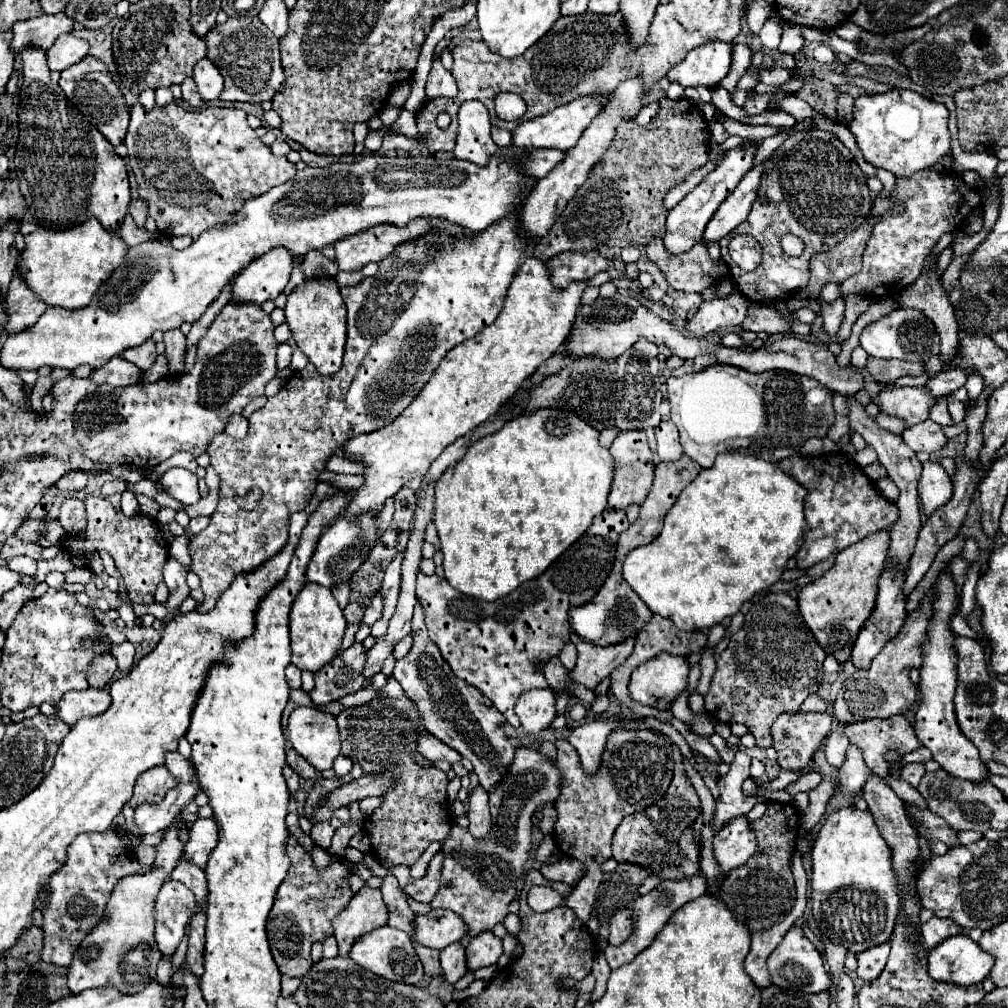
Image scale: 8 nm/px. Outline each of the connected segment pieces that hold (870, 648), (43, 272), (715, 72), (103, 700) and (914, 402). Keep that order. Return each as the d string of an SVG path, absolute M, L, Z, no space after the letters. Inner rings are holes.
M889 568L883 570L883 574L879 578L879 594L877 594L875 610L873 610L871 618L865 622L865 626L859 632L857 642L853 646L851 662L853 662L855 668L867 670L871 666L871 660L881 652L881 648L899 634L899 630L901 630L901 626L903 626L903 622L907 618L905 596L903 596L903 582L905 582L905 572L897 572L897 570L889 570Z
M91 218L71 230L53 232L47 228L37 228L27 234L17 270L29 290L47 306L79 310L91 302L97 288L123 262L125 252L127 244L119 238L119 234L105 232L99 220Z
M709 42L707 46L699 46L699 50L691 50L687 58L667 74L671 82L679 82L683 88L715 88L729 72L731 64L731 46L725 42Z
M87 688L83 692L67 692L55 706L57 716L61 716L69 726L83 716L99 716L111 706L111 696L105 690Z
M883 386L879 394L881 410L905 420L909 426L925 422L929 418L929 410L937 404L937 398L929 394L927 388L893 388L887 390Z

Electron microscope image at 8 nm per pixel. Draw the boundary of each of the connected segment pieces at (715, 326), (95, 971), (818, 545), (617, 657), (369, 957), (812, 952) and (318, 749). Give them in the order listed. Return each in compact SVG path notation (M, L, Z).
M733 292L729 298L715 298L709 302L703 302L699 306L699 312L685 324L685 330L691 338L703 338L709 332L715 330L733 330L737 328L749 308L749 300L741 292Z
M179 816L179 822L165 830L165 838L157 846L157 860L155 860L155 866L157 868L153 872L143 874L143 876L141 874L127 876L127 878L123 878L123 882L119 886L115 886L115 890L111 894L111 900L107 904L107 916L105 916L105 920L79 944L79 948L77 948L75 956L73 956L73 962L71 962L69 974L67 974L71 994L81 994L87 988L105 988L105 986L113 986L121 994L137 994L137 992L141 992L155 978L157 964L159 964L161 956L155 950L153 904L155 904L155 894L159 892L159 886L163 886L163 882L169 878L171 870L177 866L179 856L183 852L183 844L179 842L179 836L177 836L181 826L187 826L189 828L189 824L185 820L181 820L181 816Z
M839 454L839 462L831 462L829 456L817 458L787 458L779 462L781 468L791 474L797 482L807 488L805 496L805 518L809 532L801 550L797 552L797 568L811 568L817 562L825 560L831 554L841 552L843 548L859 542L867 534L889 530L897 520L897 506L885 500L875 484L863 474L863 470L853 464L849 456Z
M574 632L570 633L570 641L576 645L577 666L569 674L575 682L587 686L589 690L595 690L597 684L607 678L613 668L621 666L631 656L635 644L635 638L627 638L615 646L601 648L581 640Z
M383 926L377 930L371 930L367 934L363 934L361 938L355 940L349 956L365 970L371 970L377 976L395 980L395 982L407 982L417 986L423 978L423 964L419 962L415 948L411 946L411 940L407 938L407 934L403 934L403 930L395 930L391 926Z
M797 924L785 934L781 946L777 946L775 952L769 956L767 966L771 972L773 986L779 986L779 988L793 988L793 990L803 990L807 994L817 994L817 992L829 990L831 986L831 974L825 970L821 954Z
M299 706L291 712L287 730L293 748L315 770L333 768L333 760L339 756L341 750L341 738L337 720L331 714Z

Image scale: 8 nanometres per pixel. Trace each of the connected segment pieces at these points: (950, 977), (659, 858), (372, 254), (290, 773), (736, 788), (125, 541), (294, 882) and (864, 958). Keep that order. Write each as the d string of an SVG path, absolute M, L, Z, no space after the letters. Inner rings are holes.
M959 934L941 942L929 952L927 972L935 982L971 986L983 982L993 966L993 958L979 950L979 944L969 936Z
M635 812L627 818L623 818L623 822L617 826L615 834L613 834L613 858L623 864L637 864L643 868L651 868L651 874L663 878L663 880L681 880L681 878L691 878L695 874L701 874L699 868L699 842L695 840L691 826L687 826L687 830L681 834L681 838L677 842L669 842L663 840L655 826L651 824L651 820L647 818L645 812Z
M423 218L411 222L407 230L395 230L395 226L373 226L371 230L365 230L355 238L345 238L343 242L337 242L335 262L339 270L355 272L369 262L385 260L397 246L417 240L423 234L429 234L431 230L433 230L433 222Z
M289 766L283 768L283 775L285 777L288 789L291 794L295 794L300 788L300 777Z
M737 752L733 764L729 766L729 772L719 780L719 790L721 798L717 800L717 816L713 818L713 832L721 830L731 818L747 814L757 800L747 798L741 790L743 780L749 778L749 764L751 758L745 752Z
M87 496L85 508L87 508L87 520L89 520L87 530L77 536L67 536L63 542L65 550L71 552L71 556L91 556L95 554L95 550L107 550L125 580L127 596L133 602L151 604L157 584L163 582L161 568L169 554L167 552L169 544L165 536L161 534L159 524L147 516L127 518L123 512L115 512L109 500L97 498L97 496Z
M295 836L289 838L287 852L291 858L291 870L285 882L277 890L275 904L267 918L267 938L271 946L271 954L277 962L281 974L291 978L301 978L311 968L311 946L313 942L323 942L333 934L331 922L333 918L349 904L353 892L349 888L349 864L341 856L331 856L331 862L325 870L319 870L309 852L297 842Z
M883 944L883 946L875 946L867 952L861 952L857 956L857 976L865 982L873 982L885 968L887 964L887 956L889 956L889 944Z

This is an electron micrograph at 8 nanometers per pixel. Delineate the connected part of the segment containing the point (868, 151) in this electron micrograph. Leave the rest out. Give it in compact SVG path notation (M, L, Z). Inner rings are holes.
M897 88L885 94L863 94L855 98L853 120L847 128L869 164L889 170L897 178L909 178L951 152L947 118L949 112L943 104L931 102L913 90Z

